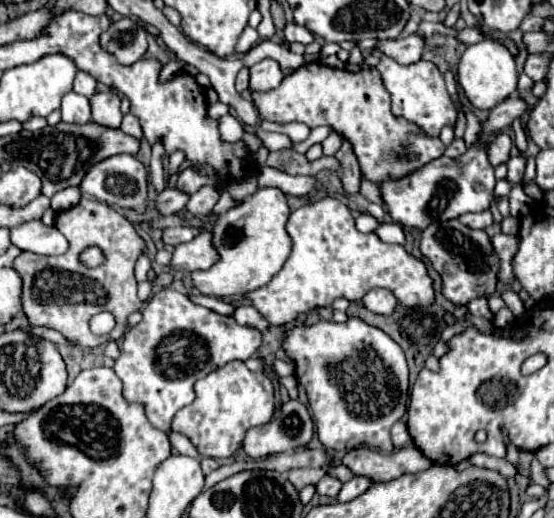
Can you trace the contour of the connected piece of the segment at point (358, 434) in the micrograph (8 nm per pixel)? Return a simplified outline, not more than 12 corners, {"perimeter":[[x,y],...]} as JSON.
{"perimeter":[[350,317],[288,327],[282,349],[320,443],[392,453],[404,351]]}

